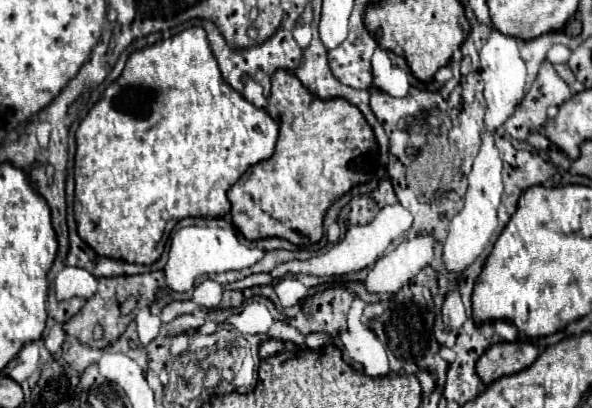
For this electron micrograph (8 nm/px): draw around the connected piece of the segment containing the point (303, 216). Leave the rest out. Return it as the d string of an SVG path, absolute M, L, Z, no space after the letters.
M276 70L272 74L272 94L268 98L266 112L280 124L280 136L272 158L250 166L238 182L228 190L232 204L232 222L248 240L258 238L286 238L296 246L312 246L322 238L322 222L326 210L352 186L366 184L374 178L380 166L380 150L372 126L364 114L344 98L320 100L296 78L294 72Z

